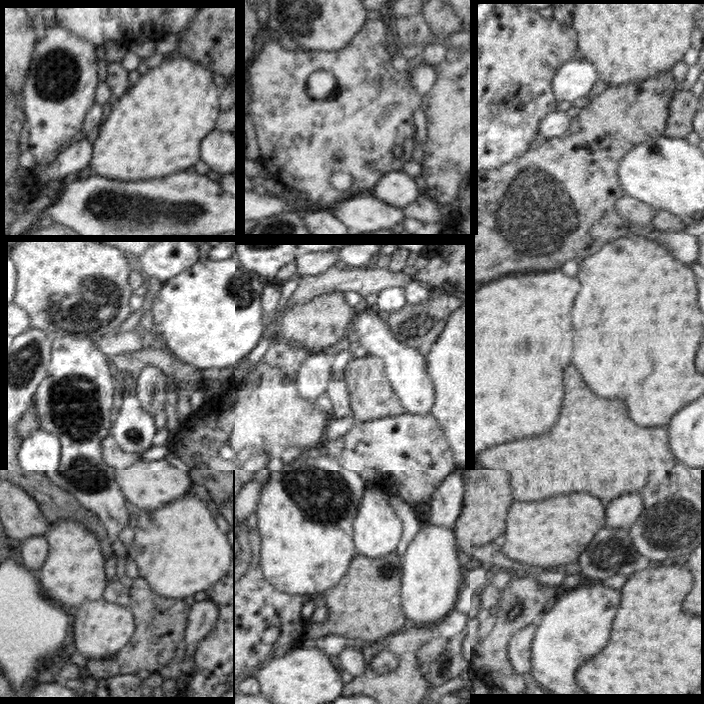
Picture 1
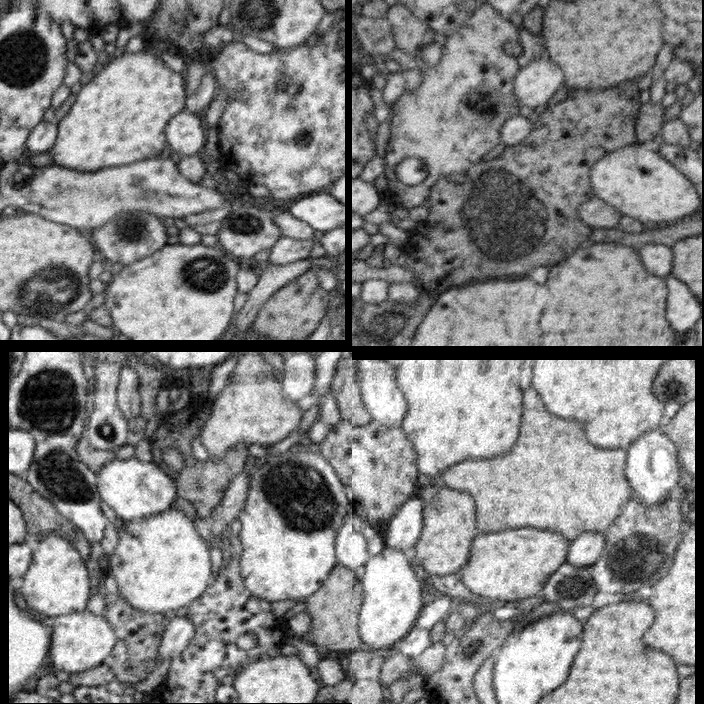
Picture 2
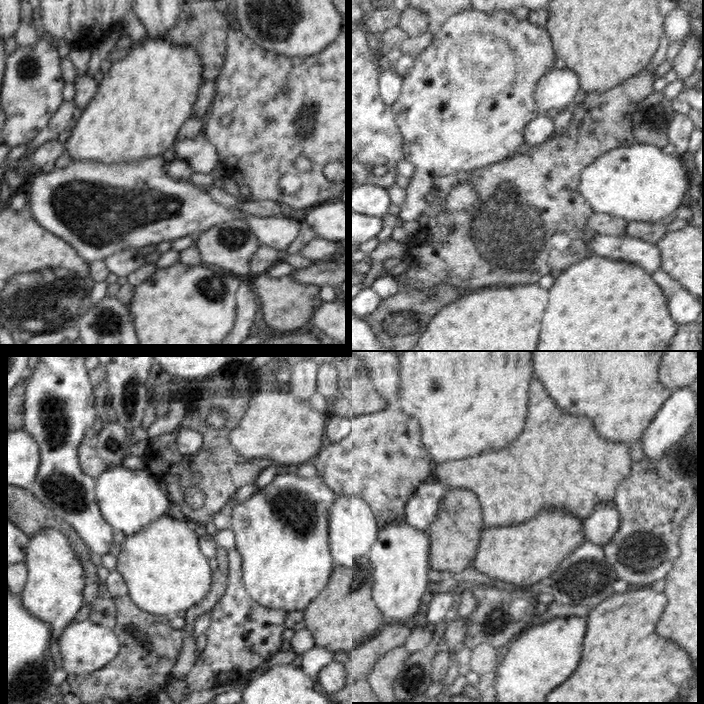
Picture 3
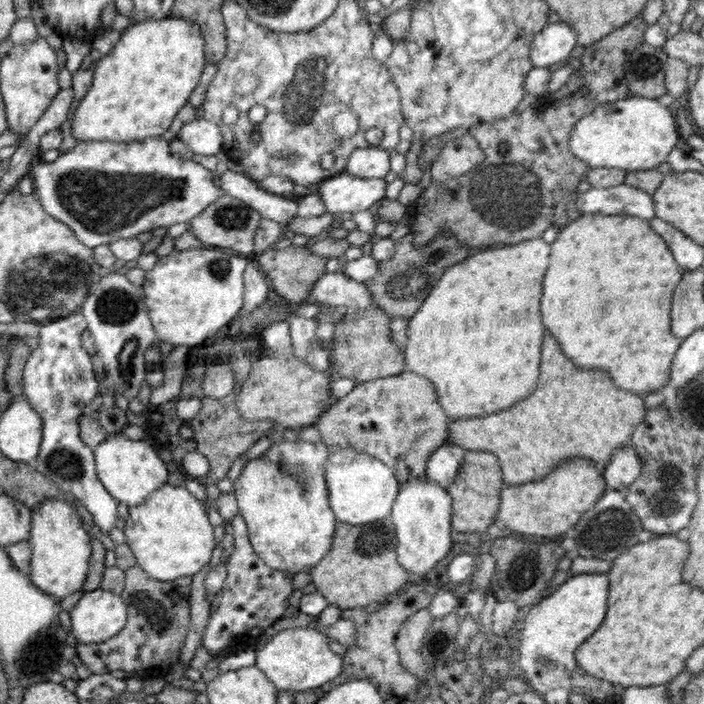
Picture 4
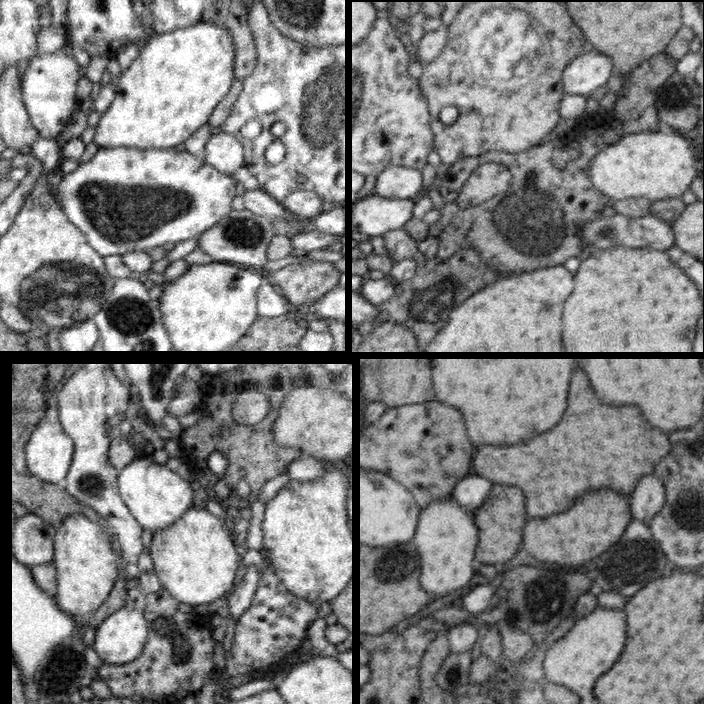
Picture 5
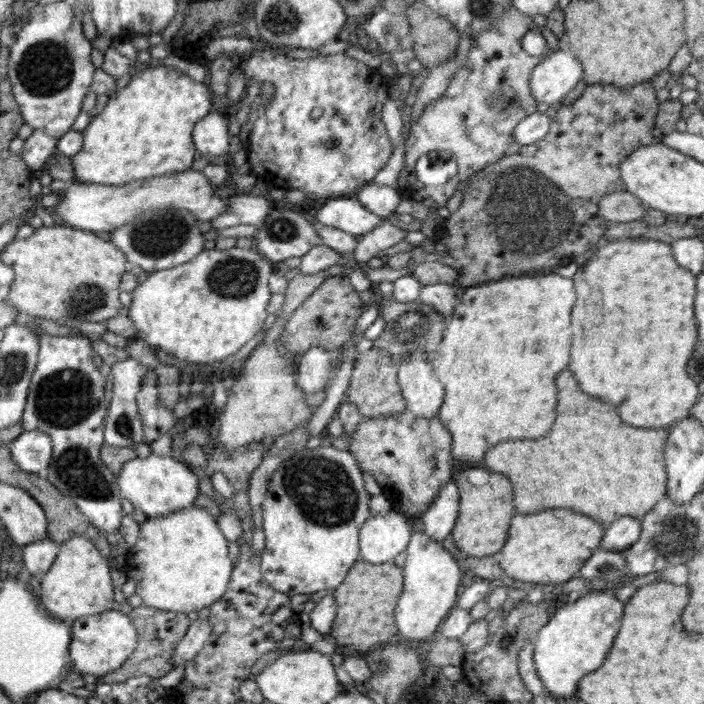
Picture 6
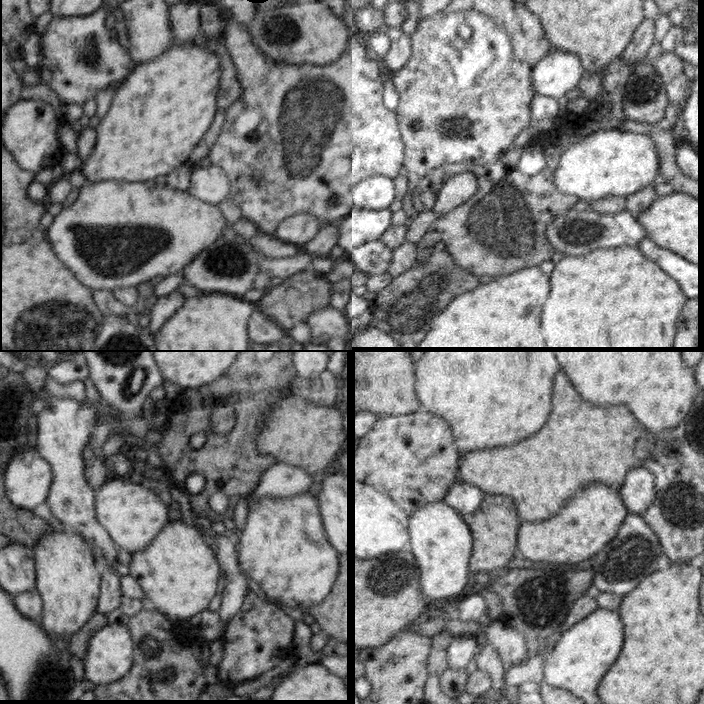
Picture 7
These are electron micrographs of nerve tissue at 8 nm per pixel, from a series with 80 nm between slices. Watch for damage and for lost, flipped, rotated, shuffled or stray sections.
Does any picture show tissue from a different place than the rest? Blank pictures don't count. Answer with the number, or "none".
none

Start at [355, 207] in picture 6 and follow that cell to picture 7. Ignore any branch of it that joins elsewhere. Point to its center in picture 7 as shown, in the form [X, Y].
[353, 227]

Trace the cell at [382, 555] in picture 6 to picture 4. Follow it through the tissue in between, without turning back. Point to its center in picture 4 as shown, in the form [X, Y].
[361, 489]

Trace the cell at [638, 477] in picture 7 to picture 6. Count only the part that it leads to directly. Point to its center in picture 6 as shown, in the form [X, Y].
[620, 536]

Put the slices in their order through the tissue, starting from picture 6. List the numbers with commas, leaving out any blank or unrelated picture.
6, 2, 1, 3, 4, 5, 7

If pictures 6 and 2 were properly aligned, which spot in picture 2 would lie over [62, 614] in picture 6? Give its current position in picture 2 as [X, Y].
[40, 616]

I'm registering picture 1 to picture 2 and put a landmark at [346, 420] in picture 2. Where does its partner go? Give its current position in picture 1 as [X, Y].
[359, 422]

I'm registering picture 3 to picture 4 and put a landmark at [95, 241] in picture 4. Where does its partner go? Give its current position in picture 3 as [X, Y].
[90, 255]

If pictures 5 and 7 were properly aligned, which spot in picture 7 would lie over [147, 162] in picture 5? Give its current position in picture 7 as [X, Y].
[132, 197]

